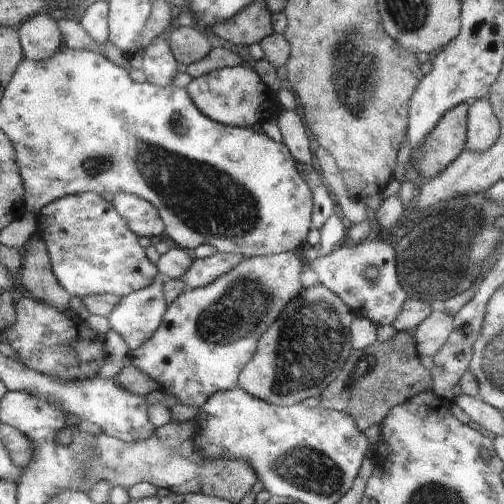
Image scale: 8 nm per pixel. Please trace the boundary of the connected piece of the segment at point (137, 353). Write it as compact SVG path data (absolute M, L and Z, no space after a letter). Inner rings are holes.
M293 252L254 255L240 262L236 268L232 268L230 274L222 276L210 286L185 292L171 304L163 326L160 326L152 340L132 352L134 366L156 378L162 384L161 389L173 394L181 404L196 406L201 410L216 392L237 387L240 373L253 360L262 334L304 287L300 280L302 272L303 264Z

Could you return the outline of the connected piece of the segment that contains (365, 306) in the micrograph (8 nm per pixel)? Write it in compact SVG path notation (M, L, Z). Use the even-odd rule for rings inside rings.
M376 239L365 241L363 244L344 242L341 248L333 249L328 255L318 256L309 265L319 283L335 292L344 304L350 306L354 312L359 312L362 318L373 320L378 326L392 325L408 297L398 280L396 250L386 240ZM370 266L378 270L376 278L372 280L365 276Z

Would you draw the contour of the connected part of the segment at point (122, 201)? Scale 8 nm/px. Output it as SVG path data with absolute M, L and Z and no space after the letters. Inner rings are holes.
M119 192L114 195L113 203L138 236L156 238L167 233L167 224L160 210L150 200L140 198L136 194Z

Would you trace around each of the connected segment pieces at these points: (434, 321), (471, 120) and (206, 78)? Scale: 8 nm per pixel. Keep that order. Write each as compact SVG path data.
M432 310L412 335L416 344L416 356L419 359L425 356L434 358L453 330L454 316L445 311Z
M489 99L471 102L468 108L468 142L470 152L484 152L499 140L500 123Z
M242 65L226 67L222 70L195 78L187 88L203 109L206 116L212 120L237 126L238 128L250 128L256 122L269 122L272 114L264 114L264 108L268 108L268 88L260 80L260 76L254 70L248 70Z

